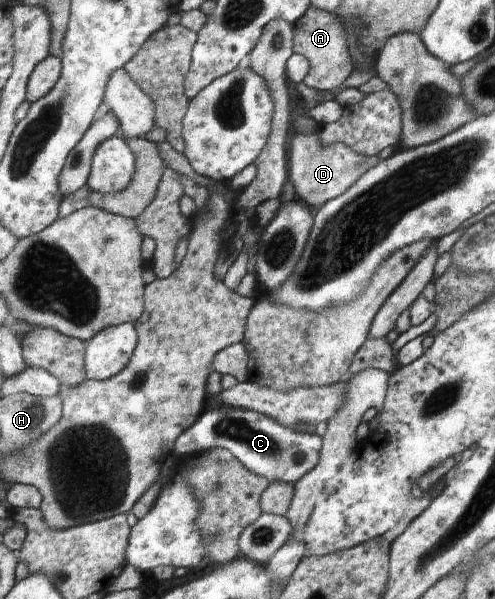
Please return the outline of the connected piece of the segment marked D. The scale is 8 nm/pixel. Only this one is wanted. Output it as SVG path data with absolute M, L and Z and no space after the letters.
M317 123L313 134L294 135L290 160L290 178L292 179L290 194L302 198L310 207L322 207L345 194L366 173L379 164L379 156L363 156L349 150L345 145L325 146L318 137Z

